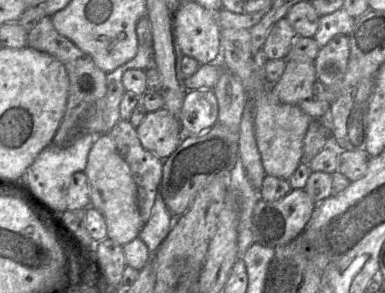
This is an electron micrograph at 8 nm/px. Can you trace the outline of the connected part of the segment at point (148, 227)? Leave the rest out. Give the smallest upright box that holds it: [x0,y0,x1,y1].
[138,185,178,257]

